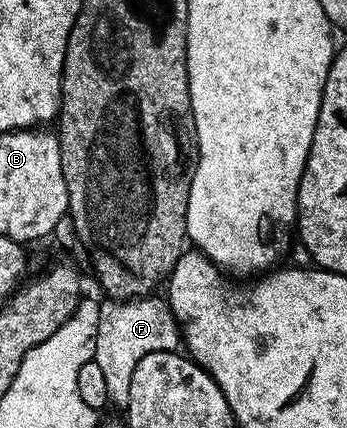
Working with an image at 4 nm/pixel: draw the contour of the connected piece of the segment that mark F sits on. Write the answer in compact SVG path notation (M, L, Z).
M159 295L139 299L99 302L98 334L95 337L95 357L98 369L105 376L109 402L120 409L127 408L134 368L144 355L154 352L176 351L180 345L180 325L169 309L167 300Z

